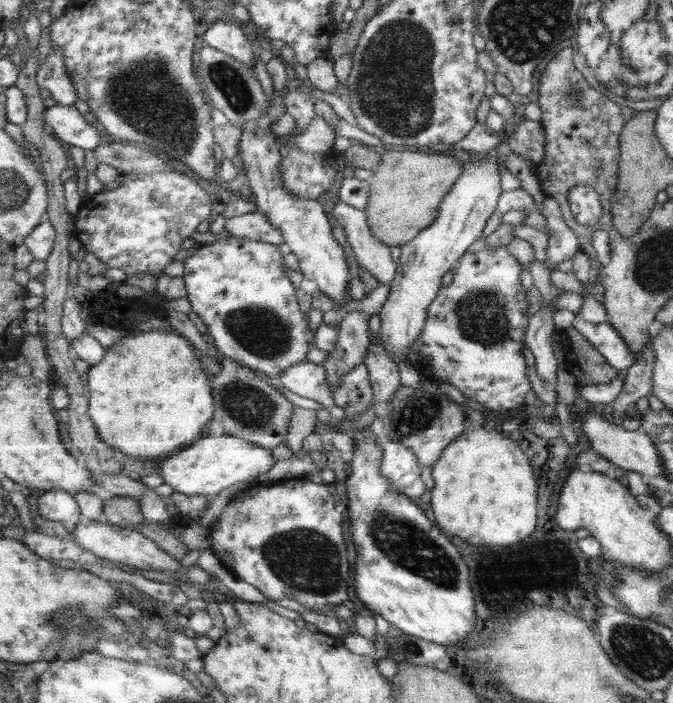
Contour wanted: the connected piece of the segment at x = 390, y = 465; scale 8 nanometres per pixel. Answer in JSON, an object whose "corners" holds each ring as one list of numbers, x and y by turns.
{"corners":[[389,438,381,442,383,461,381,472,401,494,409,496,416,502,427,490,422,477,422,467,419,457,411,447,407,447]]}

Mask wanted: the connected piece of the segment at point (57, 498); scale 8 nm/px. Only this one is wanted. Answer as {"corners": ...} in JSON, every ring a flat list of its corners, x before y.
{"corners":[[45,490,37,501,39,514,45,519,73,525,83,522,83,512,74,494,65,490]]}

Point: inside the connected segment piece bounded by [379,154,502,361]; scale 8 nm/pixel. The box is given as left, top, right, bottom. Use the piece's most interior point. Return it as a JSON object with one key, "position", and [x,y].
{"position":[463,215]}

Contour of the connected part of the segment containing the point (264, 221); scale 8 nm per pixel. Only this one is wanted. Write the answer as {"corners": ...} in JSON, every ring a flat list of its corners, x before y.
{"corners":[[259,210,226,219,224,229,235,237,276,245,285,244,283,233,277,230,277,227,271,223,271,219]]}

